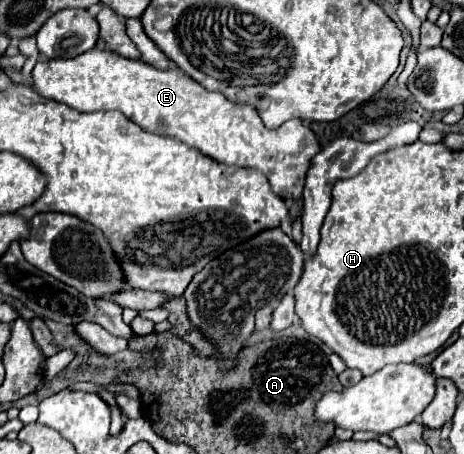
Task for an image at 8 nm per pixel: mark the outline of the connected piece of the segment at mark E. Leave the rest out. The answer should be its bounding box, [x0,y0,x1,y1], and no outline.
[32,48,320,202]

